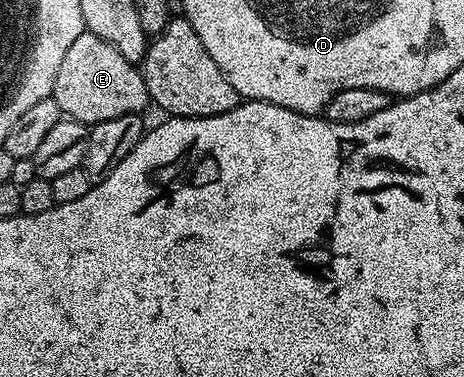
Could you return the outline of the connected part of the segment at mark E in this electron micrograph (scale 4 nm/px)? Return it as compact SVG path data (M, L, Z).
M88 32L81 34L55 76L53 99L59 104L62 115L84 122L92 128L103 120L115 120L124 114L141 114L151 99L145 87L145 75L134 63L123 60L107 40Z

